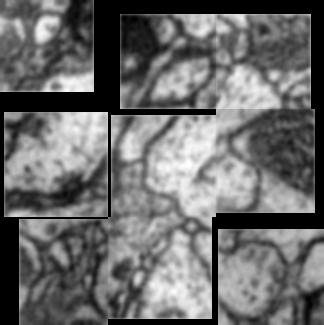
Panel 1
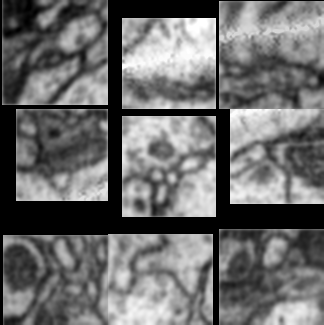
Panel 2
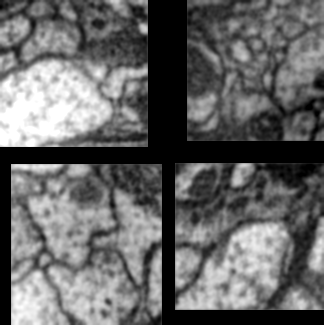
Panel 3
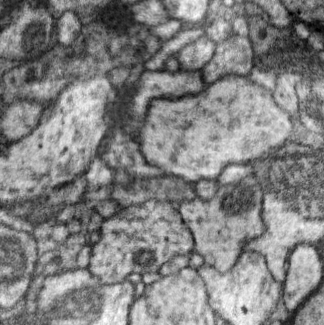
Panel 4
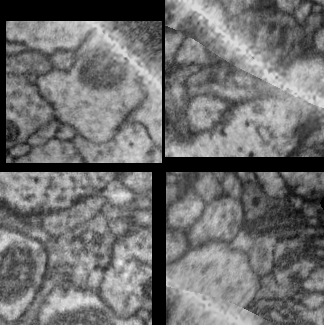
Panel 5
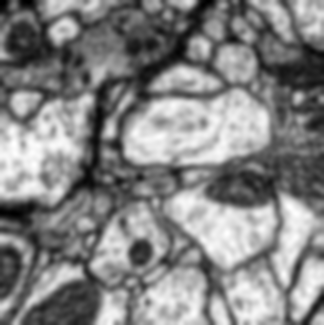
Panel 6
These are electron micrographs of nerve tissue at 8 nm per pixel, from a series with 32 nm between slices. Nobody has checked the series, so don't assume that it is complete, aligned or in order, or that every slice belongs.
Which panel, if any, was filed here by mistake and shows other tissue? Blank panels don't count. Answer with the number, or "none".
none

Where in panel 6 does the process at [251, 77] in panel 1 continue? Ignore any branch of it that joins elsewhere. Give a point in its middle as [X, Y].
[216, 132]

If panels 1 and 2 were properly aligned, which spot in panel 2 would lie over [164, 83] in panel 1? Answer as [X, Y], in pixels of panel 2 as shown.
[49, 40]

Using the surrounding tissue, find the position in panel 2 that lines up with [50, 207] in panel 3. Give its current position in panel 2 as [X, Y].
[323, 102]

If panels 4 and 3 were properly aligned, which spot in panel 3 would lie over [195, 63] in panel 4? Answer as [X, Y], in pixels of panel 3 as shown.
[13, 41]

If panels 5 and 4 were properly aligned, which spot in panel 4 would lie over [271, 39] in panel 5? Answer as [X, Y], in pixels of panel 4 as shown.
[126, 49]

